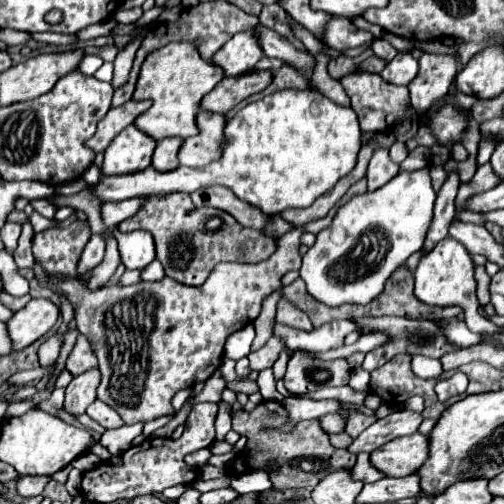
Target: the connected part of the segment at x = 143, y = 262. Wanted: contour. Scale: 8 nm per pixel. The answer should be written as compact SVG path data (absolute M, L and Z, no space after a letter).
M131 231L131 233L117 233L119 253L125 269L145 269L155 259L153 237L149 231Z

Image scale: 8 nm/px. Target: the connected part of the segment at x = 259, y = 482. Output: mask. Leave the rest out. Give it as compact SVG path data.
M247 471L241 475L235 475L231 479L231 487L239 493L261 493L272 488L269 475L265 471Z

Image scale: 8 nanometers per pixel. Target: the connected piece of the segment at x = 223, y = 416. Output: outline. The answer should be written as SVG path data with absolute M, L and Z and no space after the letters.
M219 401L219 415L217 415L217 439L225 439L227 431L231 431L231 405Z

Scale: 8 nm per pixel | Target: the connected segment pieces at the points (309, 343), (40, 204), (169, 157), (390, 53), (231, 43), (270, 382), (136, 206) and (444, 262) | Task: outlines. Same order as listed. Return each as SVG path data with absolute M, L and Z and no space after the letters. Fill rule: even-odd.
M333 321L313 331L299 331L295 327L277 323L273 325L273 335L279 337L289 349L309 349L309 351L329 351L344 344L344 337L351 331L359 331L353 321Z
M37 199L37 201L29 201L29 205L39 213L39 215L43 215L43 217L47 217L47 219L53 219L53 215L55 215L55 205L51 203L51 201L47 201L47 199Z
M167 137L157 143L157 149L153 153L153 167L157 171L173 171L179 167L177 151L183 145L183 139L179 137Z
M376 39L372 43L371 48L374 55L386 60L387 63L389 63L398 53L398 51L389 42L383 39Z
M253 29L235 33L213 57L227 77L239 77L255 69L255 63L265 57L257 33Z
M265 369L265 371L261 371L259 373L259 379L257 379L257 385L259 385L259 391L261 391L261 395L263 395L263 399L267 399L267 401L283 401L281 399L281 395L279 395L279 391L275 389L275 377L273 377L273 371L271 369Z
M133 198L118 202L107 201L101 207L101 215L103 223L107 227L111 225L119 225L123 219L135 215L143 205L145 198Z
M445 237L429 255L425 255L419 261L419 267L415 271L415 297L421 303L447 307L447 305L459 305L465 311L465 323L469 331L473 333L499 333L499 327L491 321L487 321L481 315L481 307L475 297L475 277L473 277L473 261L467 249L455 241L453 237Z

